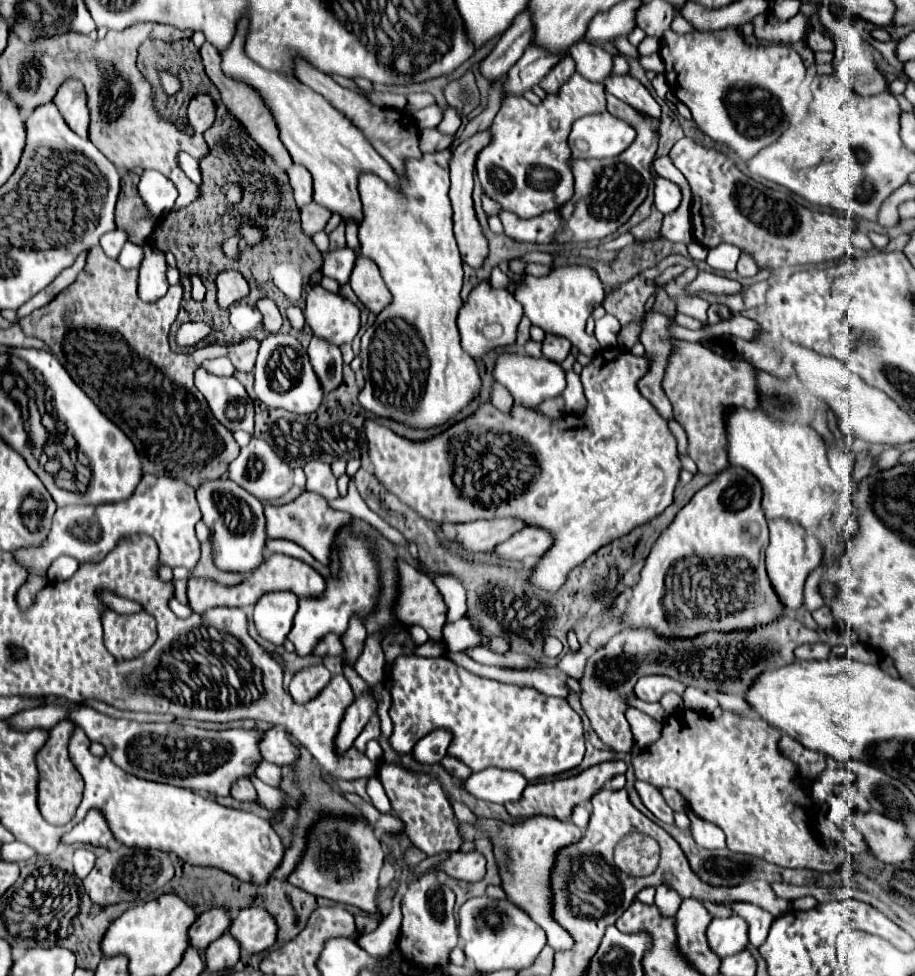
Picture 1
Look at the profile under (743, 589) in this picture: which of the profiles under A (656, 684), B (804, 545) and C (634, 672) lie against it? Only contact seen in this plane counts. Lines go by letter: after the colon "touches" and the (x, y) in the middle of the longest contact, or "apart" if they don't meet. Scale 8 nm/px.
A: apart
B: touches (767, 576)
C: touches (701, 631)

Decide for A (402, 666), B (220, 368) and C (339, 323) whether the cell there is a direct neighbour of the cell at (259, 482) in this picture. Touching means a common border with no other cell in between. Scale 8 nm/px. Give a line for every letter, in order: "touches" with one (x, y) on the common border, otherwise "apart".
A: apart
B: apart
C: apart

